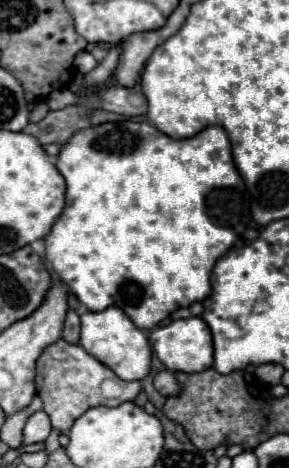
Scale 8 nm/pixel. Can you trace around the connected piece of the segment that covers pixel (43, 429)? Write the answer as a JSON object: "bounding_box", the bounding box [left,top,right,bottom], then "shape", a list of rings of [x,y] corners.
{"bounding_box":[24,410,52,442],"shape":[[[44,410],[34,412],[24,426],[24,442],[44,442],[52,430],[50,416]]]}

